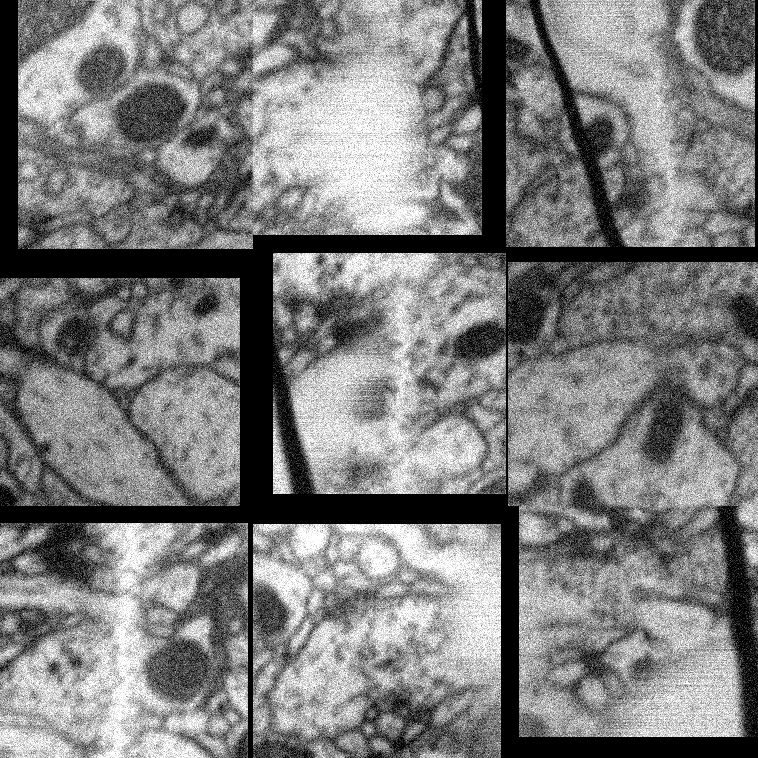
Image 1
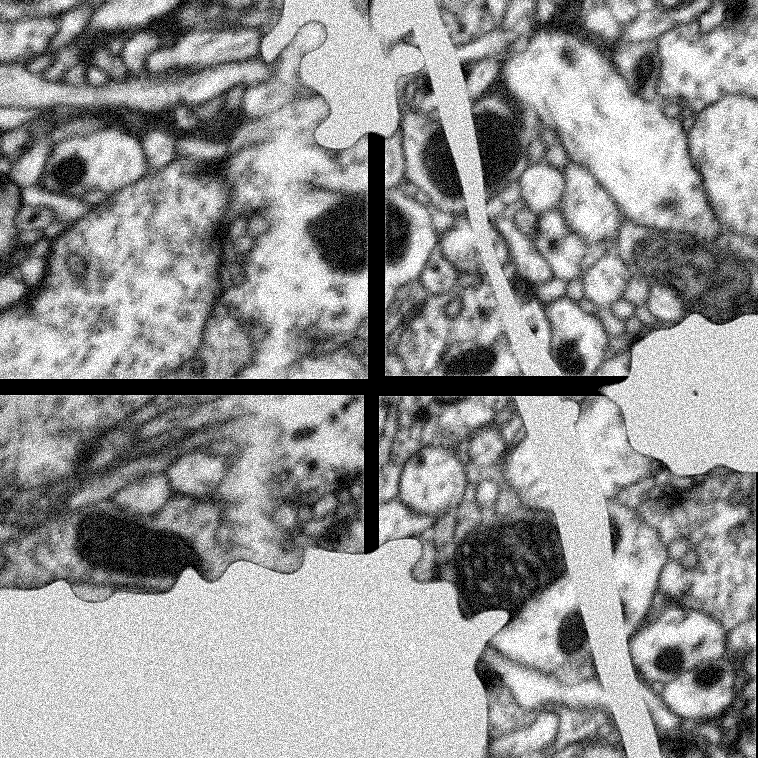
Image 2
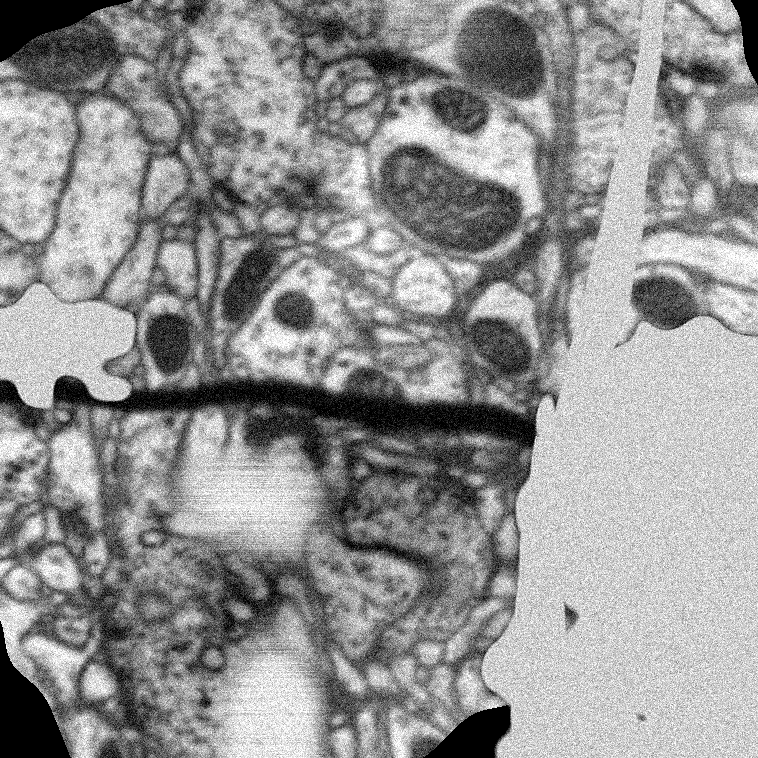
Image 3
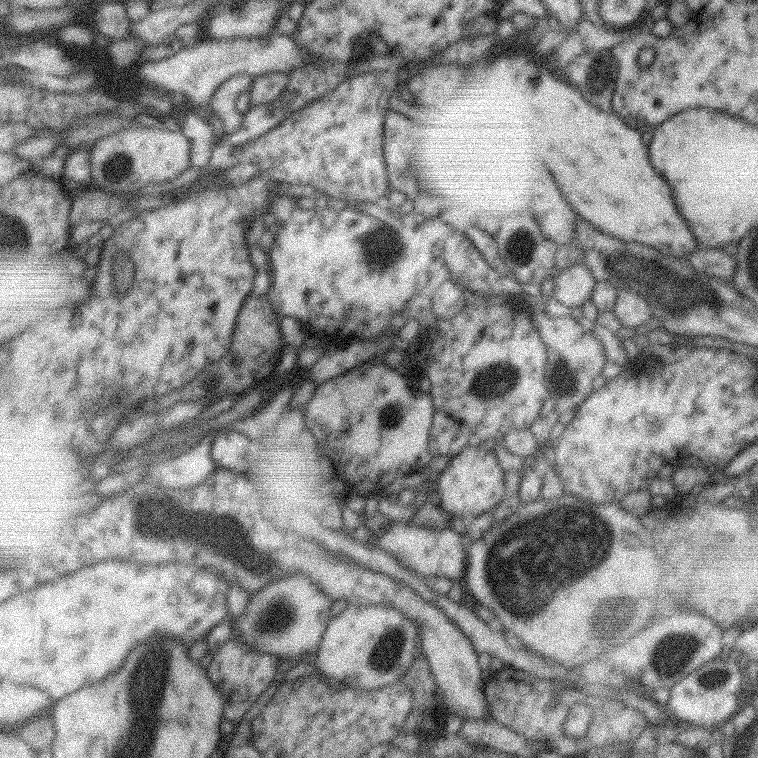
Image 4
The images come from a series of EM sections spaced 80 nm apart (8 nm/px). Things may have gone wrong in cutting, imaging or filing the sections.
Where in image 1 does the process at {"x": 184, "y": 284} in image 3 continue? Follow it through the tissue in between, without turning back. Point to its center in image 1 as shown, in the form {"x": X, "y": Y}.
{"x": 310, "y": 537}

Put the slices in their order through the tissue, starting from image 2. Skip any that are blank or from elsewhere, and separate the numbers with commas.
2, 4, 1, 3

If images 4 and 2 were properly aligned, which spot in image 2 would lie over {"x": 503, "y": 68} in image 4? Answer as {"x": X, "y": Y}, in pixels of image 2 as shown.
{"x": 542, "y": 57}

